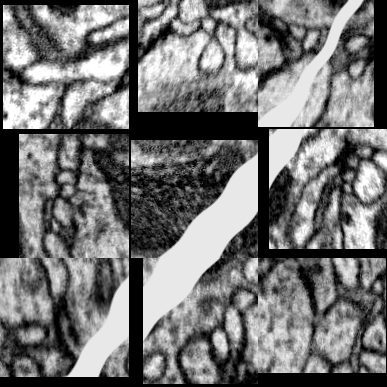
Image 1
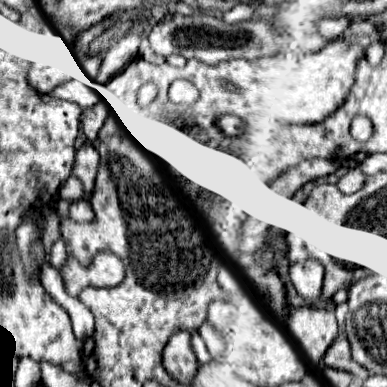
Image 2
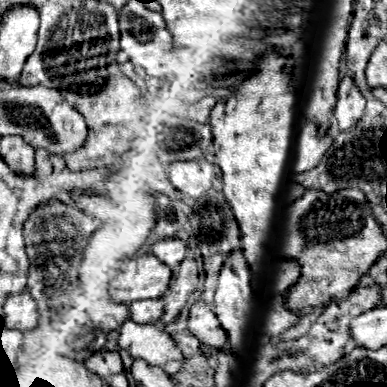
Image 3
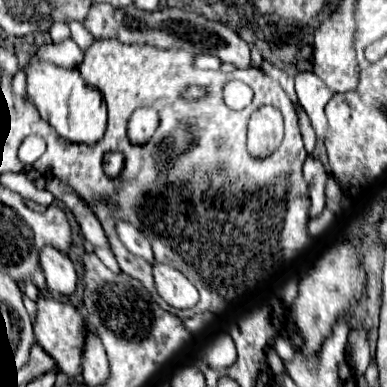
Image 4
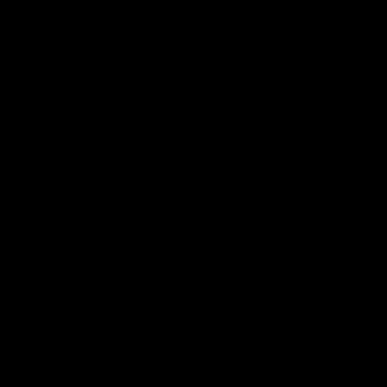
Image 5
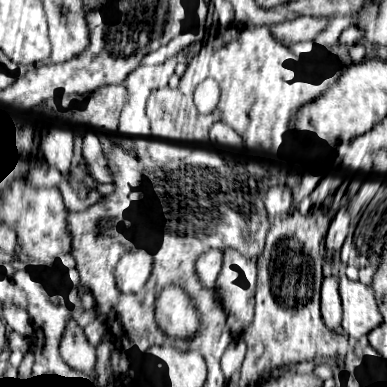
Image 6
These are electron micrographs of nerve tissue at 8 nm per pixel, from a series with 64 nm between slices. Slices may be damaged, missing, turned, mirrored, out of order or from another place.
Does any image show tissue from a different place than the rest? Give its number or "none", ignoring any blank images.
3

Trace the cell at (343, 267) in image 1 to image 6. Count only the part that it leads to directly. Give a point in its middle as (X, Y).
(337, 233)

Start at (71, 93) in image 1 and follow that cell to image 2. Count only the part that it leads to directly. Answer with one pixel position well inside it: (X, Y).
(95, 117)

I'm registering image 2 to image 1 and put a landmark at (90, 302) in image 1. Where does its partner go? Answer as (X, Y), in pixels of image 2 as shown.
(111, 336)

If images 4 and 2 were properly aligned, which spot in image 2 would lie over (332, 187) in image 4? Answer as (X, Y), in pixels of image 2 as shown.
(72, 179)

